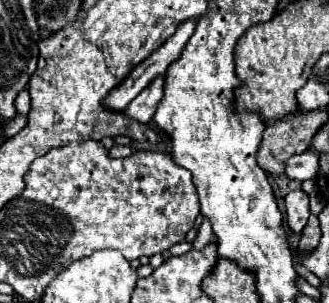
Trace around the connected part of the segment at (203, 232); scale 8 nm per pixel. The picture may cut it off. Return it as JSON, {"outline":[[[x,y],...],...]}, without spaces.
{"outline":[[[206,218],[203,221],[204,222],[202,222],[200,226],[196,239],[192,242],[193,248],[198,250],[204,248],[208,243],[215,240],[211,223]]]}

